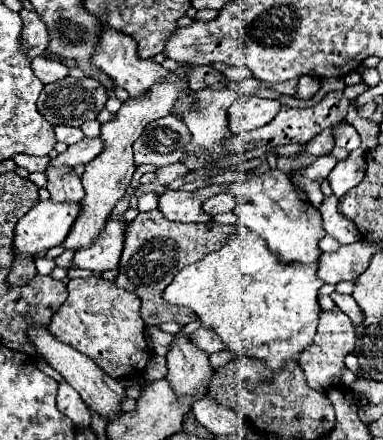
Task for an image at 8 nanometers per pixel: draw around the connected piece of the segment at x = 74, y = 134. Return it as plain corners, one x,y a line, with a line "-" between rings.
56,127
56,139
72,145
72,143
84,139
84,133
80,127

